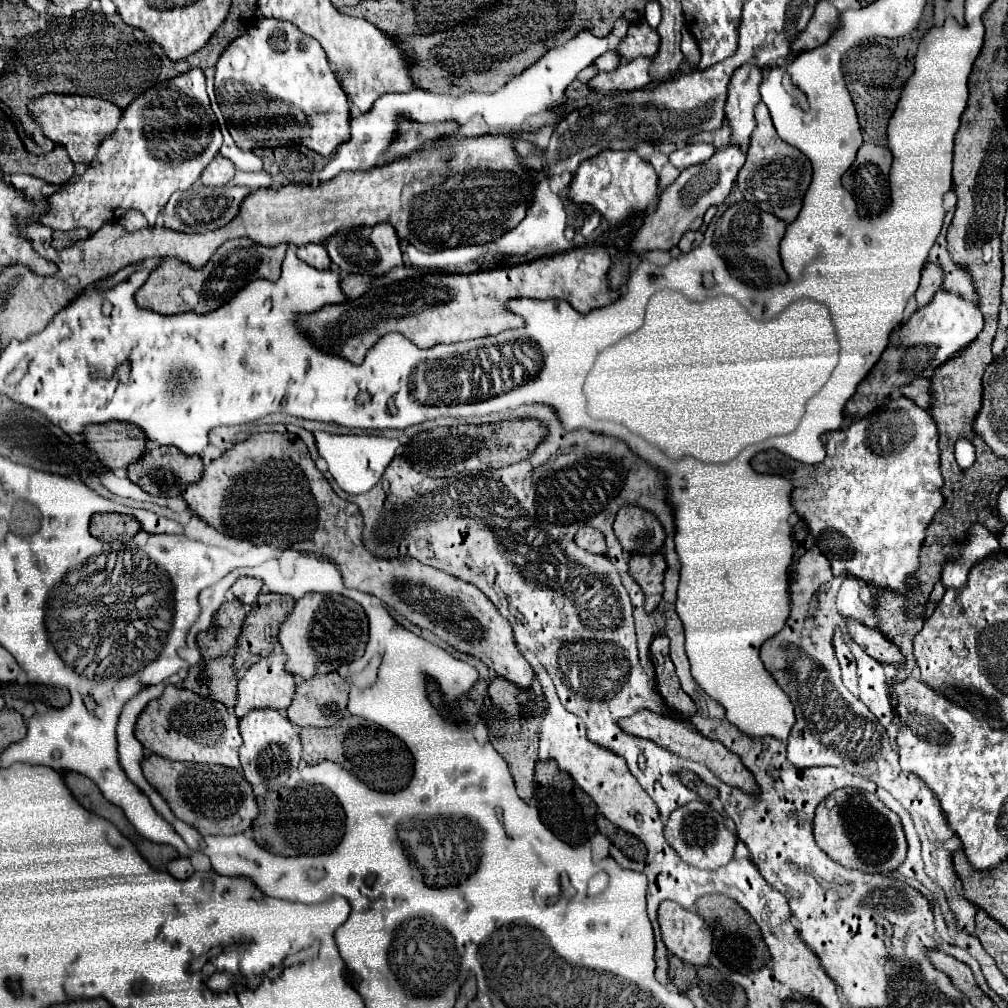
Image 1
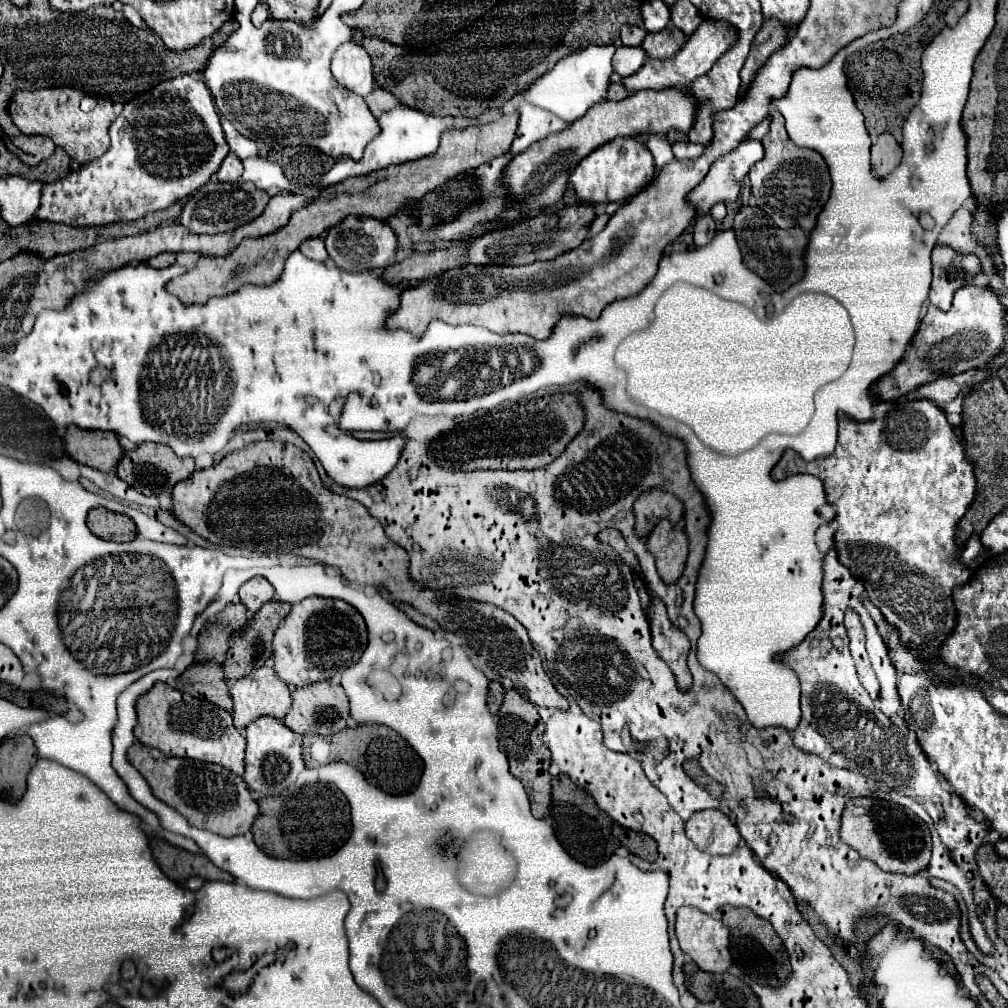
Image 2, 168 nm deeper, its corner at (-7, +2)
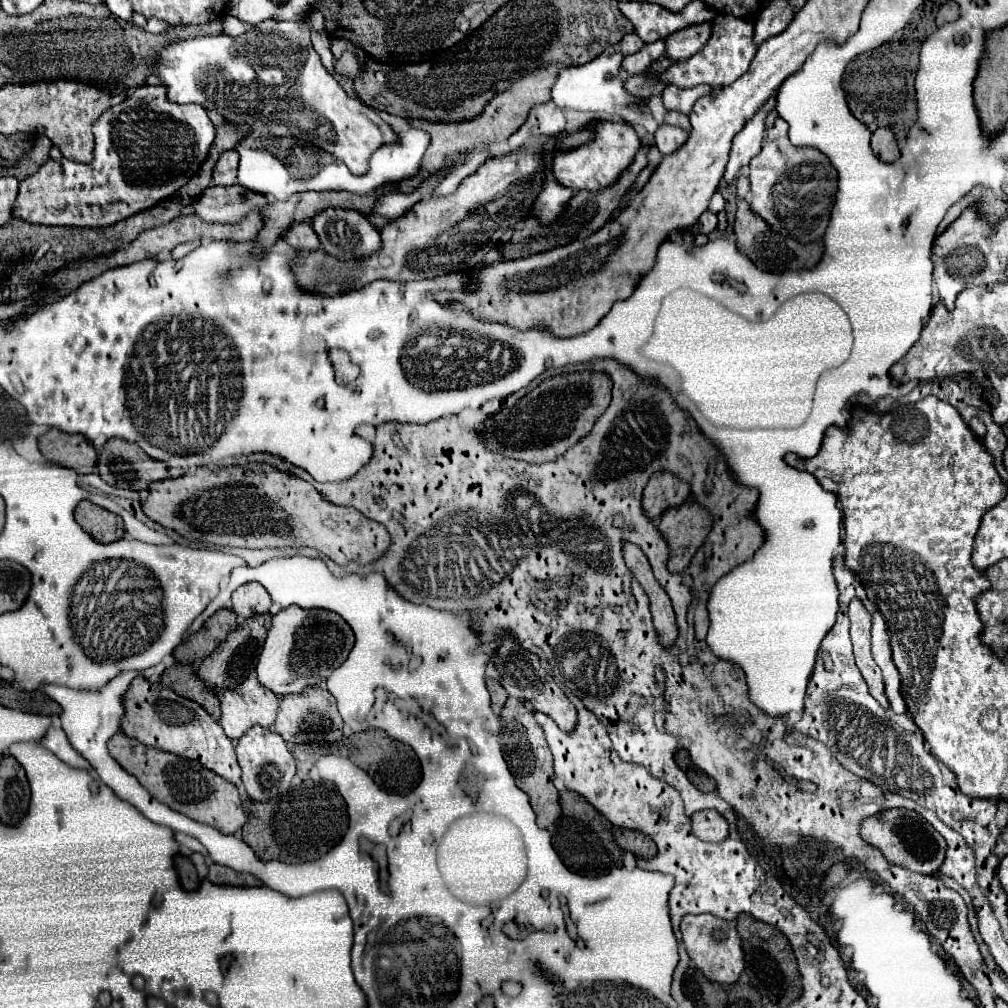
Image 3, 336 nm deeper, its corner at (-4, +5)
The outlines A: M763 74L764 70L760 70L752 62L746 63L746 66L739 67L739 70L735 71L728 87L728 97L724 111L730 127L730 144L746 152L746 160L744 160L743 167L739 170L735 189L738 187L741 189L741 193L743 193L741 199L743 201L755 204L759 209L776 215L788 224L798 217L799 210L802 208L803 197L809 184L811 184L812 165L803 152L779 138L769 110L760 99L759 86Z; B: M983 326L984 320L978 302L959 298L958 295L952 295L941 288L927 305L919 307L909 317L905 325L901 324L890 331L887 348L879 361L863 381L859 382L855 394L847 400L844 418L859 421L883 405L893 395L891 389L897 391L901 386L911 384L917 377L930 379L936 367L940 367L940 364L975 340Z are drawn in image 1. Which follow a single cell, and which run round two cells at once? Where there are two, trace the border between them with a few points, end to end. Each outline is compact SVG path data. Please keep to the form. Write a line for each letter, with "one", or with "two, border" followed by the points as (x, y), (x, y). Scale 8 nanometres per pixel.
A: two, border (761, 102), (753, 109), (756, 126), (750, 134), (746, 151)
B: one

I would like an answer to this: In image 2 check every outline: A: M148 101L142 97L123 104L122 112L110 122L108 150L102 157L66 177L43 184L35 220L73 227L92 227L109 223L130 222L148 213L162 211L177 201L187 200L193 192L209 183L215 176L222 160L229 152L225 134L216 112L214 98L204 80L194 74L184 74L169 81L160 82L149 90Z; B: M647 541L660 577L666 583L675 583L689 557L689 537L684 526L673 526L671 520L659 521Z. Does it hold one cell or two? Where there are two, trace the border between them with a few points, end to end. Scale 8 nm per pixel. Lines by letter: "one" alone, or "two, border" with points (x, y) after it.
A: one
B: one

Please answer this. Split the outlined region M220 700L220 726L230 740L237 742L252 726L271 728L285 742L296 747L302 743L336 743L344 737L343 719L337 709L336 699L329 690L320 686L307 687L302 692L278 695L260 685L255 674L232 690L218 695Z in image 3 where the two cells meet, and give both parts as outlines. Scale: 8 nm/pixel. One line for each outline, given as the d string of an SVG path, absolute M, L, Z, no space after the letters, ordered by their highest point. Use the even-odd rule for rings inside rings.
M255 674L232 690L218 695L220 726L230 740L237 742L252 726L272 728L276 722L280 695L260 685Z
M316 685L307 687L302 692L282 695L279 709L277 709L276 722L271 729L289 745L295 742L296 747L300 747L304 742L336 743L344 737L343 724L335 696L329 690Z

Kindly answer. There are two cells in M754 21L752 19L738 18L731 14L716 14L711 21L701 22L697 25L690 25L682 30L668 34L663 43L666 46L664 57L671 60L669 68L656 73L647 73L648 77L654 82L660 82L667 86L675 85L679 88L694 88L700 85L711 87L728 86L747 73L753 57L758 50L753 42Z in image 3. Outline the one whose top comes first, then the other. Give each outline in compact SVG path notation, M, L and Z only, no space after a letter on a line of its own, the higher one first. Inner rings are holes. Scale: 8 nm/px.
M716 14L711 20L711 36L699 53L691 58L672 62L669 68L656 73L647 73L654 82L667 86L675 85L679 88L694 88L700 85L711 87L728 86L747 73L753 57L758 50L753 42L754 21L752 19L738 18L731 14Z
M711 21L690 25L682 30L668 34L663 43L666 46L664 57L672 62L691 58L699 53L711 36Z

